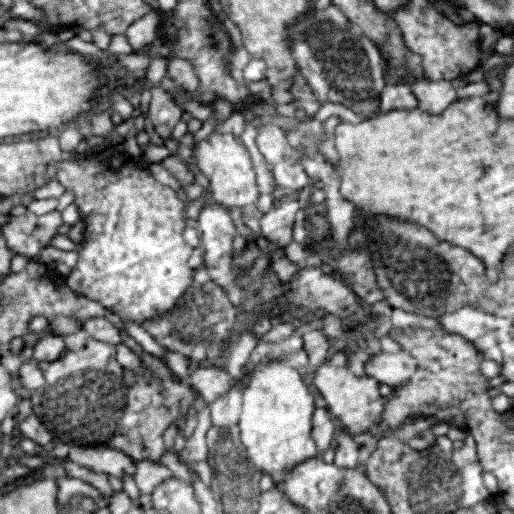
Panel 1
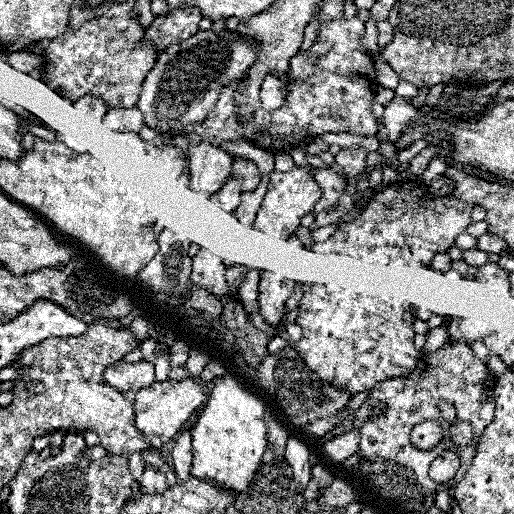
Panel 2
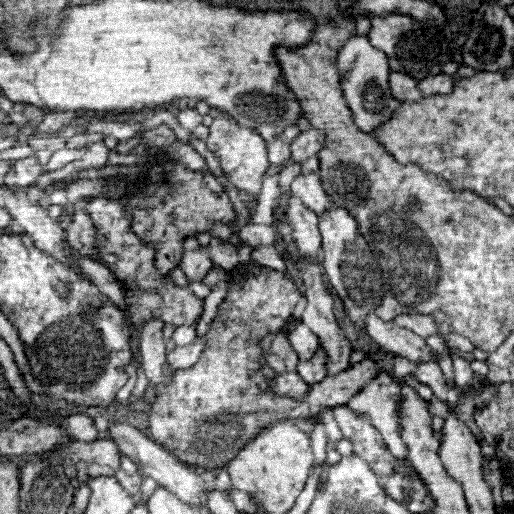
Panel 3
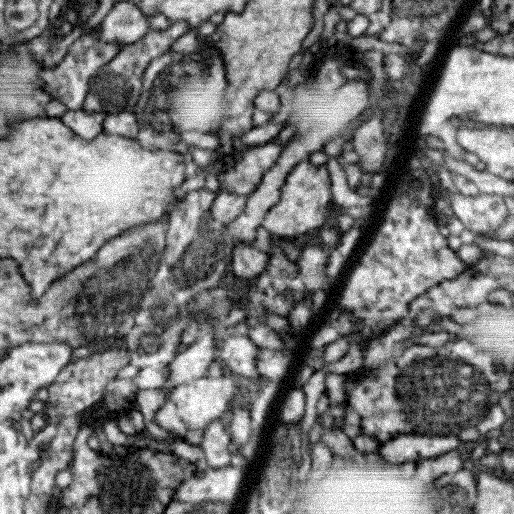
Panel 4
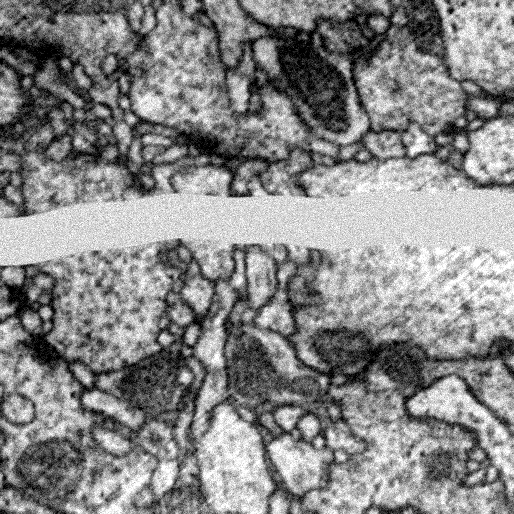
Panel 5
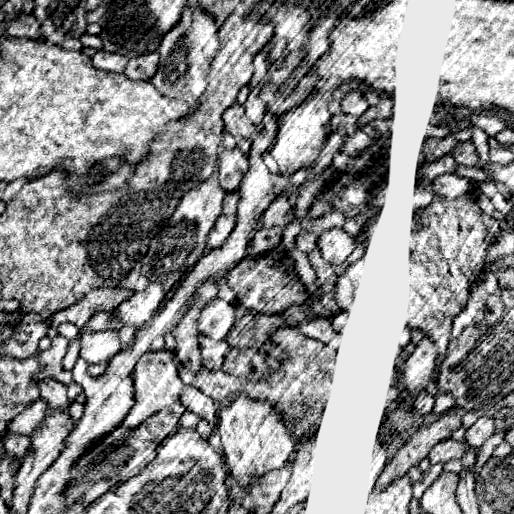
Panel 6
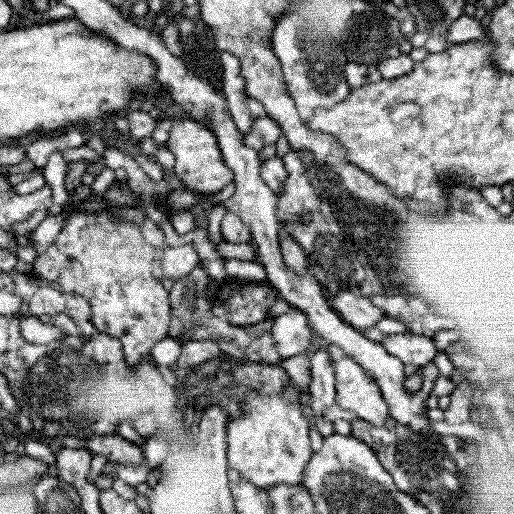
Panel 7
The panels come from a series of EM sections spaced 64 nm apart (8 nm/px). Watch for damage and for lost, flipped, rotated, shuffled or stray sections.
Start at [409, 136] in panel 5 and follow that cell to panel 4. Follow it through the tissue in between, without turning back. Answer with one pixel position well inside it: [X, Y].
[89, 126]

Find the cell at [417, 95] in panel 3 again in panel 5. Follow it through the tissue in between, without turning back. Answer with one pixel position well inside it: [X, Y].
[386, 146]

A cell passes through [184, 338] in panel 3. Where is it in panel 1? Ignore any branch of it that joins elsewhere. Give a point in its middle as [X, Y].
[177, 365]

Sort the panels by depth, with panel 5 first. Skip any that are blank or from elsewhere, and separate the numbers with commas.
5, 2, 1, 4, 7, 6, 3

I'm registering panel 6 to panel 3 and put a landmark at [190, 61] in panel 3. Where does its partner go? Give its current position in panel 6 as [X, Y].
[349, 50]

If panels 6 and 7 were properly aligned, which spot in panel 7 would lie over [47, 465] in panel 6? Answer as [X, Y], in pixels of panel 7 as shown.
[466, 470]

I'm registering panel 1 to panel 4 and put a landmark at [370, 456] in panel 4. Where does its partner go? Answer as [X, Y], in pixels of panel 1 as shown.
[148, 471]

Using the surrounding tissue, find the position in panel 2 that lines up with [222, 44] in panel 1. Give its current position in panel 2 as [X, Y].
[304, 78]

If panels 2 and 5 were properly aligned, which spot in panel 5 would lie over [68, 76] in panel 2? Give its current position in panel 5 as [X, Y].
[440, 112]

